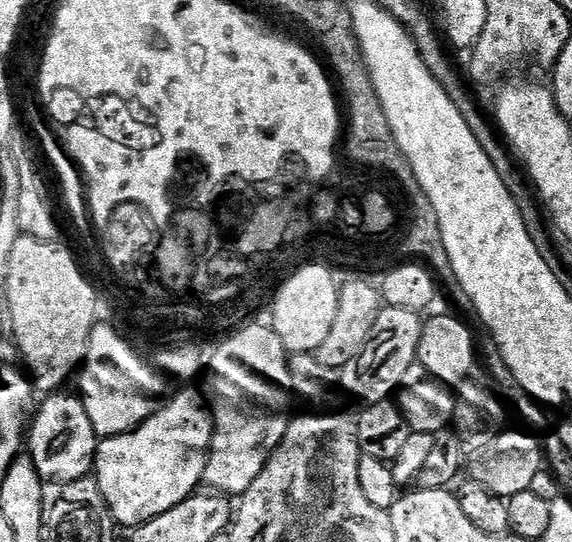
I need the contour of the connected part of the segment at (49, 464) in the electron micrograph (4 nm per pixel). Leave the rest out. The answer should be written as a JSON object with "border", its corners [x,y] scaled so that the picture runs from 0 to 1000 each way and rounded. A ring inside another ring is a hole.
{"border":[[[117,721],[87,725],[77,736],[82,740],[66,747],[51,782],[52,845],[68,869],[68,880],[91,893],[128,889],[159,878],[166,862],[166,834],[173,828],[177,810],[166,799],[163,779],[156,779],[156,764],[143,736],[129,721]]]}

